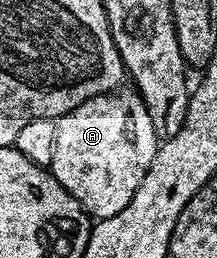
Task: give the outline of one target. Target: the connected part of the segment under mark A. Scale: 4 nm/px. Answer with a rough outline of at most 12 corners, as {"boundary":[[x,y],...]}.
{"boundary":[[136,90],[56,119],[53,177],[97,220],[135,198],[159,137]]}

